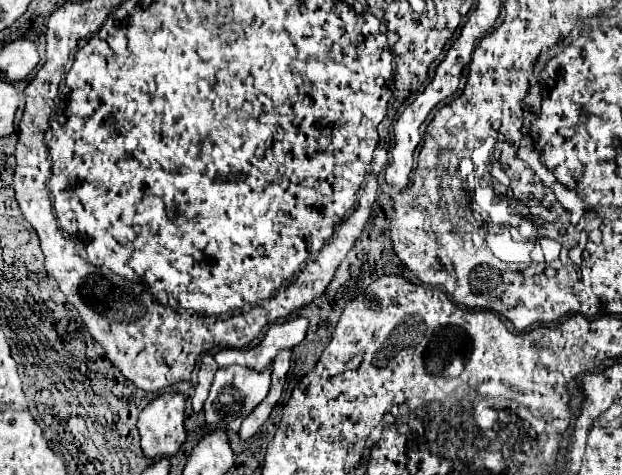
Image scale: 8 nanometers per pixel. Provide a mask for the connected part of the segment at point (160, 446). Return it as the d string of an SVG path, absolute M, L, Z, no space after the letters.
M168 391L152 399L138 415L138 431L142 437L142 451L150 459L172 457L186 441L184 429L186 395Z

